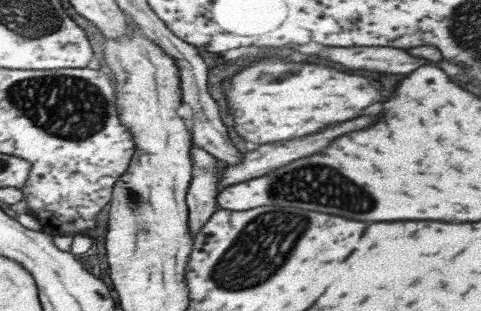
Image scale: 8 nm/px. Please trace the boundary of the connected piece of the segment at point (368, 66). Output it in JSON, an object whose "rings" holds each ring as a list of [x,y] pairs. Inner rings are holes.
{"rings":[[[331,47],[319,51],[317,59],[339,63],[347,69],[379,71],[389,75],[407,75],[423,65],[423,59],[409,57],[405,51],[393,47]]]}

